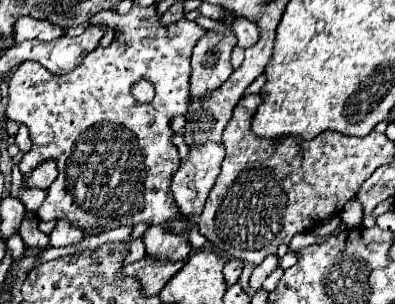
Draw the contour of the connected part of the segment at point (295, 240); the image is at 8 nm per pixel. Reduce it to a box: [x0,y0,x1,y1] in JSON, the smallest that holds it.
[288,232,327,252]

